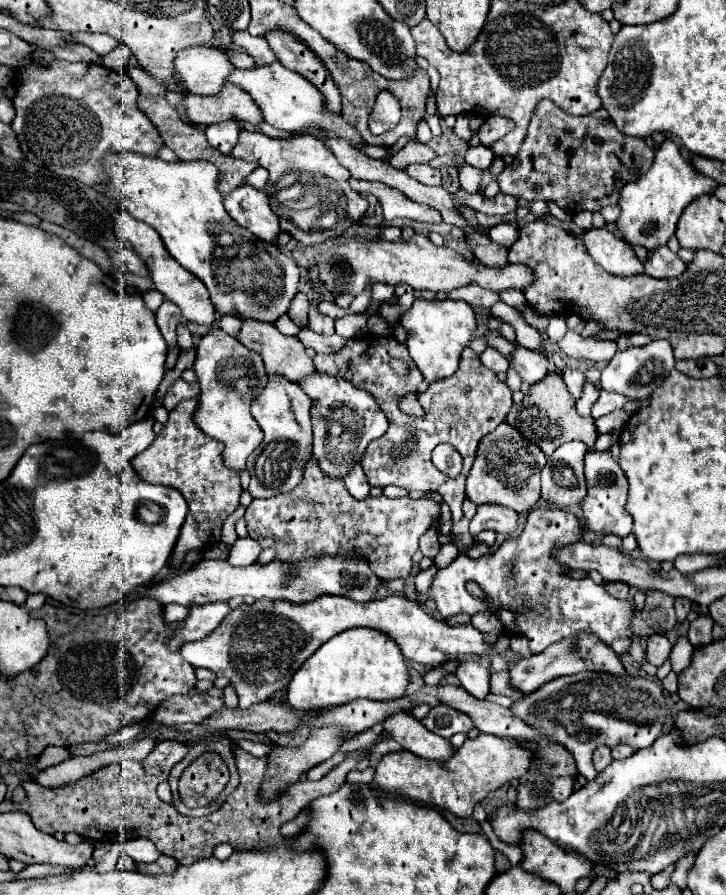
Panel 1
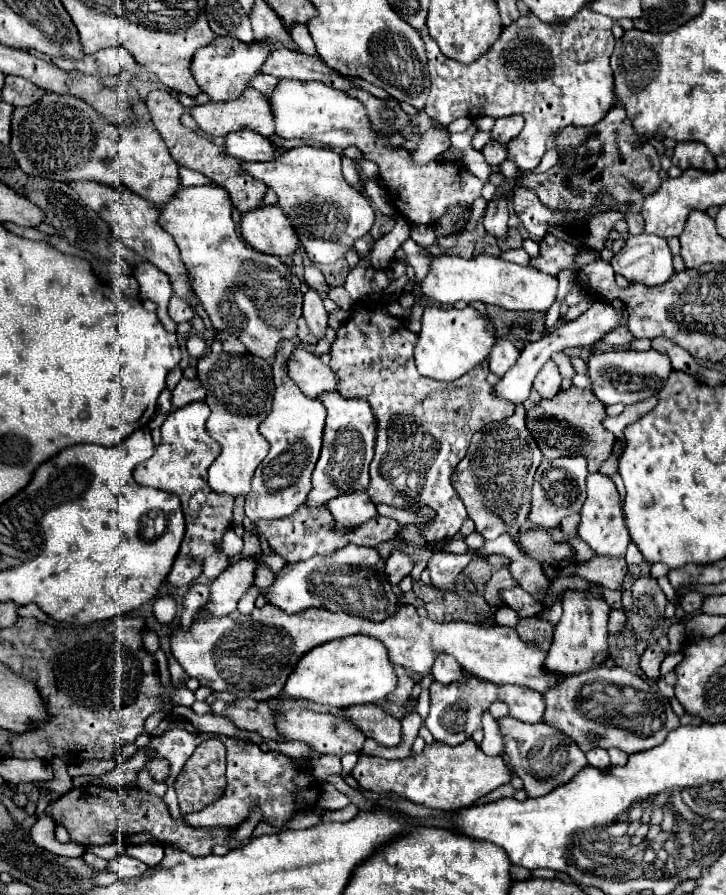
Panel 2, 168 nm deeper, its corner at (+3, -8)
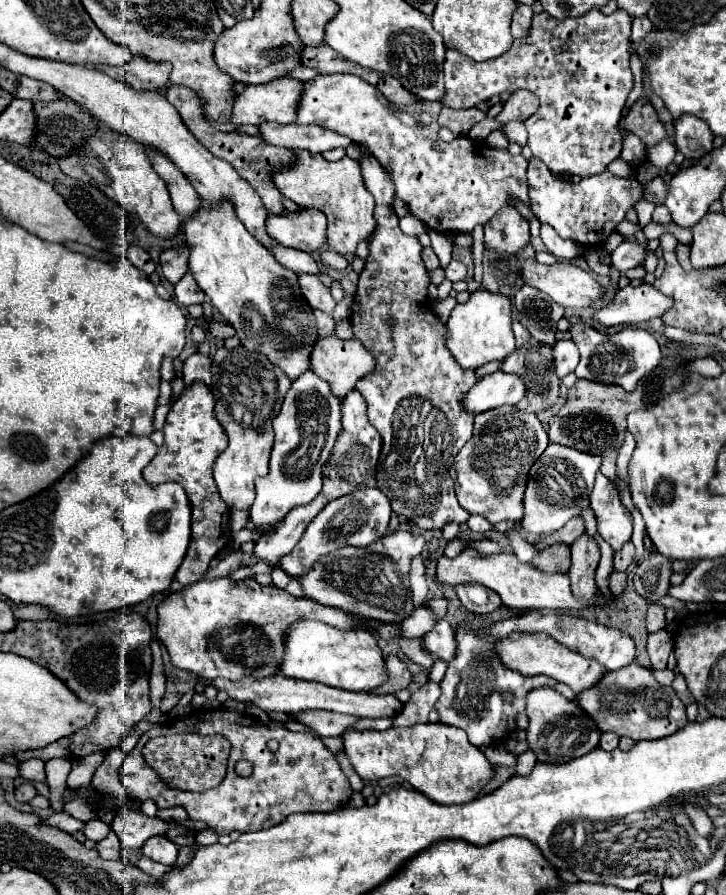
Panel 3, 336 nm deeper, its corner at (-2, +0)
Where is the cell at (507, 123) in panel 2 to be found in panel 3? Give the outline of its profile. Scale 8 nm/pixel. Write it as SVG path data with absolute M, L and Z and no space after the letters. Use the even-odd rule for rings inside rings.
M517 90L511 94L511 98L505 102L501 114L497 116L499 122L511 122L511 120L527 120L531 114L535 114L539 108L539 100L529 90Z

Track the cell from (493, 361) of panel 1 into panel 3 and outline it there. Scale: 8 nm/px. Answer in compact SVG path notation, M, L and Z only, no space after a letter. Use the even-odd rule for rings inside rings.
M515 320L513 324L513 332L515 332L515 338L517 338L517 350L507 356L503 360L503 366L501 370L503 372L511 372L511 374L517 374L521 376L521 380L525 382L527 386L527 394L525 398L517 404L519 410L527 410L531 414L539 414L539 412L545 412L547 408L551 408L555 404L555 400L559 400L559 390L561 390L561 380L559 376L553 372L553 352L549 346L541 344L539 340L535 340L525 328L521 322ZM551 366L551 370L549 370Z

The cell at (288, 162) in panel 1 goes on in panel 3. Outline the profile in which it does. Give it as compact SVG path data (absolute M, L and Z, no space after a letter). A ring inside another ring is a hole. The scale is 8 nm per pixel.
M299 152L299 160L295 168L285 172L275 172L273 182L281 190L281 194L293 200L299 208L317 208L329 220L327 244L337 254L353 254L357 244L363 240L371 240L375 232L375 218L373 206L375 200L363 184L363 176L359 170L359 162L345 156L337 162L325 160L321 154Z

